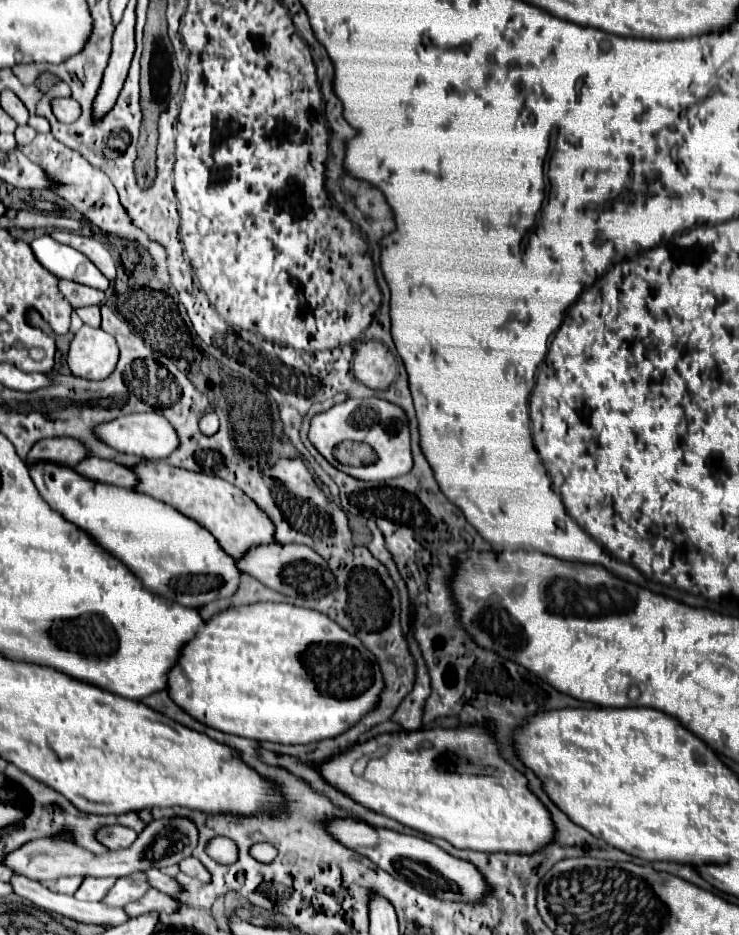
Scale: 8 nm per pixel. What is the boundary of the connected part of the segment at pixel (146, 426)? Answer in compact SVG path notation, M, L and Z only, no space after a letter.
M149 412L149 414L129 414L129 416L119 416L111 422L103 422L95 428L95 436L111 446L117 452L123 454L133 454L133 456L141 456L145 460L161 460L167 458L179 444L177 434L173 430L173 426L157 412Z

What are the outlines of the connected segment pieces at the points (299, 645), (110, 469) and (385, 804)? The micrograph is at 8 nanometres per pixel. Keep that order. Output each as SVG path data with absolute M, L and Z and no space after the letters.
M257 602L249 606L235 606L235 608L227 608L211 616L203 626L199 626L195 636L183 646L171 674L167 676L169 676L167 678L169 696L173 698L173 702L177 702L179 708L187 710L195 720L205 722L207 726L221 730L221 732L229 732L229 734L259 740L259 742L267 740L267 742L279 742L279 744L311 744L311 742L319 742L319 740L335 738L337 734L343 734L347 728L357 724L363 718L363 714L375 708L379 694L383 690L383 678L375 662L375 656L353 634L349 634L339 624L335 624L331 618L315 610L299 608L299 606L285 604L285 602Z
M85 458L79 464L75 464L75 472L83 474L85 478L91 478L93 482L121 486L121 488L133 488L137 484L137 476L127 466L115 464L111 460Z
M483 724L465 728L431 728L415 732L379 734L363 744L353 744L319 766L321 778L357 804L393 818L417 832L443 838L455 848L479 852L533 854L553 840L553 822L545 806L527 788L527 780L507 764Z

